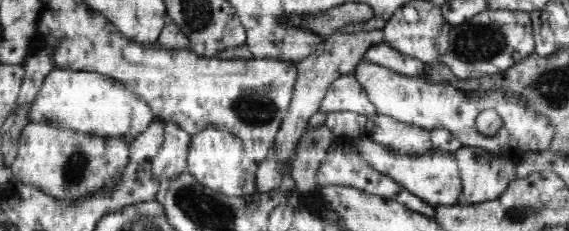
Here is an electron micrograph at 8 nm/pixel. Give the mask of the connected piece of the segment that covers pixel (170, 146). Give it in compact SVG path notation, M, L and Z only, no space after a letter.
M167 122L163 127L163 142L159 153L151 161L152 173L159 178L172 177L184 173L187 170L187 158L189 153L191 135L186 133L178 124Z

